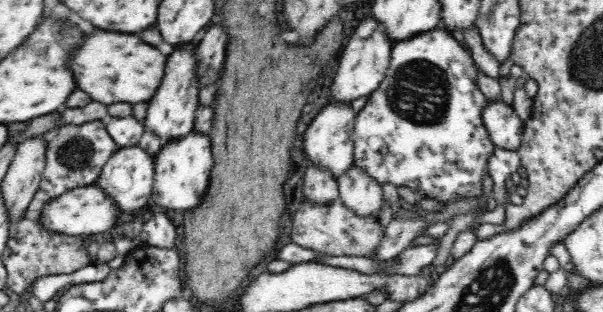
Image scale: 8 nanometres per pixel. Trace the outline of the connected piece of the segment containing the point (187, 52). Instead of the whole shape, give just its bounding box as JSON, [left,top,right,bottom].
[142,40,199,143]

